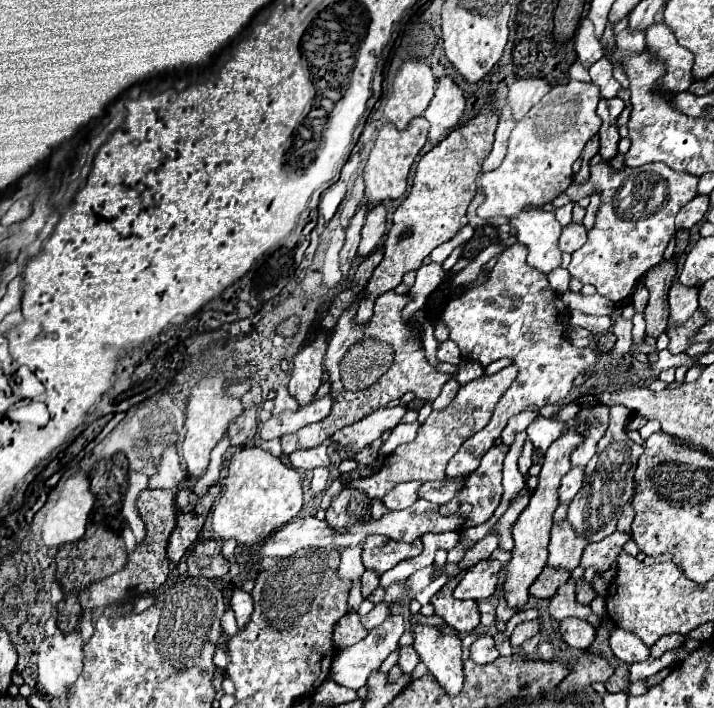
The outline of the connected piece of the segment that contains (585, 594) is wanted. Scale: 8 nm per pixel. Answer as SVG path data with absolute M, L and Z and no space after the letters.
M580 580L580 582L578 582L578 586L576 586L576 600L578 600L580 604L588 606L594 598L596 598L594 588L592 588L586 580Z

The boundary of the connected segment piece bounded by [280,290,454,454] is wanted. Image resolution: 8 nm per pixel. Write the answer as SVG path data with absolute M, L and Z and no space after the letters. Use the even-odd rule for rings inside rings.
M386 292L382 294L380 298L376 298L376 306L374 306L374 316L368 324L364 326L356 326L352 324L352 316L356 312L356 304L352 304L338 320L334 332L332 332L332 338L328 342L328 352L324 356L324 366L328 370L328 380L332 382L332 398L336 400L334 402L334 410L332 410L332 416L330 416L330 426L328 426L328 418L326 422L316 422L312 426L304 426L300 428L298 432L294 434L286 434L280 438L282 442L282 450L284 454L292 454L300 448L312 448L312 446L320 446L324 440L330 440L332 434L352 422L358 422L362 420L364 416L368 416L370 412L374 412L376 408L382 408L386 406L390 400L396 400L400 398L402 394L406 392L414 392L418 398L422 400L428 400L432 402L444 382L448 382L450 378L454 378L452 374L446 374L446 372L438 372L436 368L432 368L428 364L428 360L424 358L424 348L422 348L422 342L420 342L420 330L418 326L410 326L406 322L402 322L402 308L406 306L408 302L408 296L398 296L396 292ZM366 338L374 338L374 340L380 340L380 342L386 342L394 348L394 362L390 364L390 368L386 370L384 376L380 376L372 386L364 388L364 390L356 390L356 392L350 392L344 388L342 380L340 380L340 360L344 358L344 354L350 350L350 346L354 344L360 344L362 340Z

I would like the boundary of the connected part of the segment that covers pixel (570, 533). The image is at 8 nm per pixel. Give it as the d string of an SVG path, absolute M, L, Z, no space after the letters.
M568 522L552 526L550 532L550 544L548 544L548 566L550 568L564 568L572 572L582 558L582 552L586 548L586 540L576 536L572 526Z

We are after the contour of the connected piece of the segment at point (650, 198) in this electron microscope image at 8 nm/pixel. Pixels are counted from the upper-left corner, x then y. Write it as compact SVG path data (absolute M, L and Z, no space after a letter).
M608 162L590 168L590 180L584 186L570 186L570 198L584 198L588 190L600 190L602 202L588 242L572 254L568 272L582 284L596 286L598 294L612 302L628 298L640 276L662 260L668 242L676 234L674 218L678 210L696 198L698 176L674 172L662 162L644 164L640 168L614 170Z

